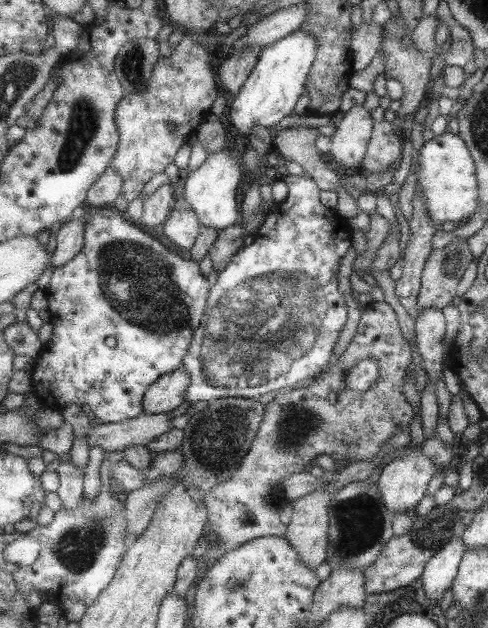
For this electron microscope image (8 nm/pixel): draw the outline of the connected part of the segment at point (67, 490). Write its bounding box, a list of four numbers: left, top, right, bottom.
[56,458,84,511]

